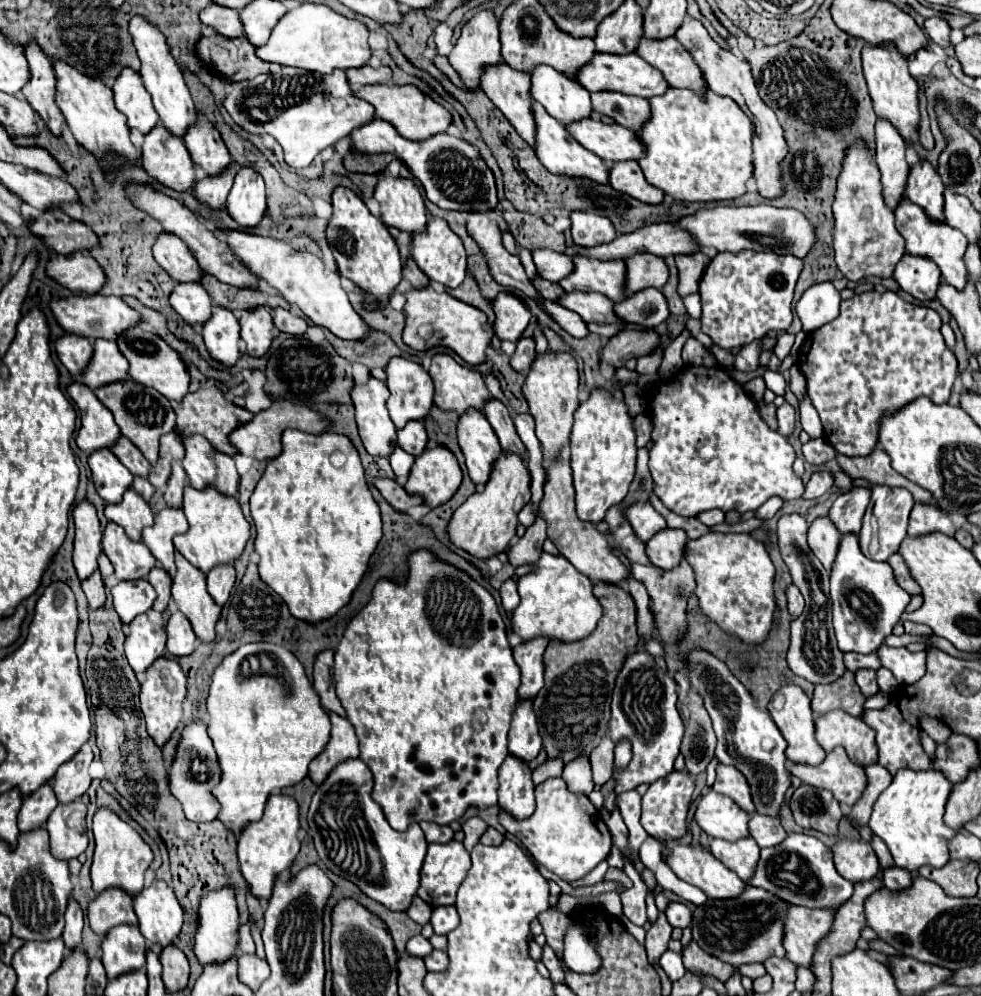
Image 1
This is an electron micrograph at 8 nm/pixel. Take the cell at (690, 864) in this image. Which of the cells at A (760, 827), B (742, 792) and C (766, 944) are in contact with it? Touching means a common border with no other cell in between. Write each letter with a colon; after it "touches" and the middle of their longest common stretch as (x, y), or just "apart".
A: apart
B: apart
C: touches (729, 898)

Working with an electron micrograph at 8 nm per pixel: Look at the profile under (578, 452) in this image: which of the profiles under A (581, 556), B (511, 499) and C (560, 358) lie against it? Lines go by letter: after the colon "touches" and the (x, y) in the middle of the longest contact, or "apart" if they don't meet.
A: touches (574, 492)
B: apart
C: touches (571, 427)

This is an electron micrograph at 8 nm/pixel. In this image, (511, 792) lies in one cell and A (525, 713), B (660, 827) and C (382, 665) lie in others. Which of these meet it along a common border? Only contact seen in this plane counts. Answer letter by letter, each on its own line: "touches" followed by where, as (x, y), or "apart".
A: touches (518, 757)
B: apart
C: touches (497, 778)

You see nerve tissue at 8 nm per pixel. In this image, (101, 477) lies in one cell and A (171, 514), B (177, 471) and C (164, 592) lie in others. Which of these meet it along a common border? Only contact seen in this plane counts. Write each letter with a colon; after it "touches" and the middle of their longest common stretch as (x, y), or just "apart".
A: apart
B: apart
C: apart

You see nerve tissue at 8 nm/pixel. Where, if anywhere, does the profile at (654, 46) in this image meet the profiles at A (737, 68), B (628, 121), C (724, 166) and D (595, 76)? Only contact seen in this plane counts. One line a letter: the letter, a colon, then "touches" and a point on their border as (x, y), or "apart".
A: touches (693, 60)
B: apart
C: touches (691, 90)
D: touches (654, 67)

